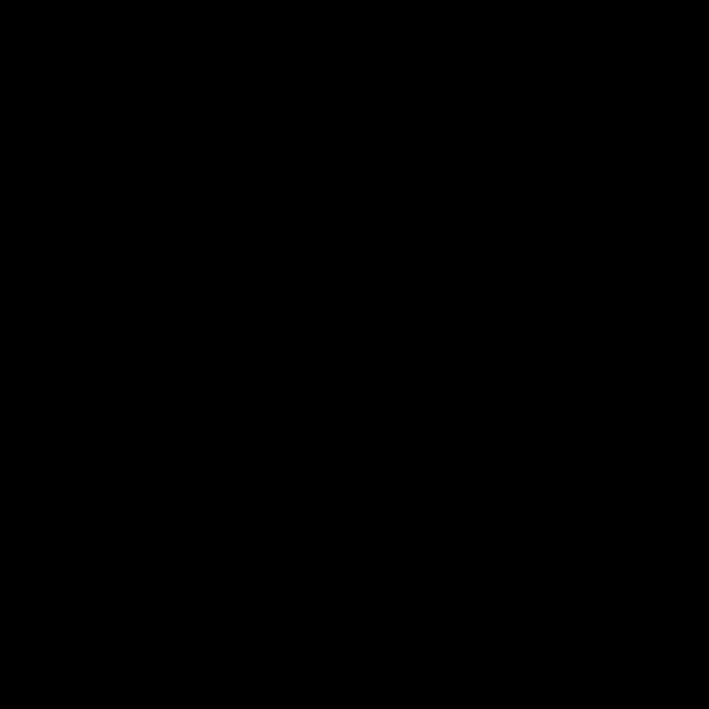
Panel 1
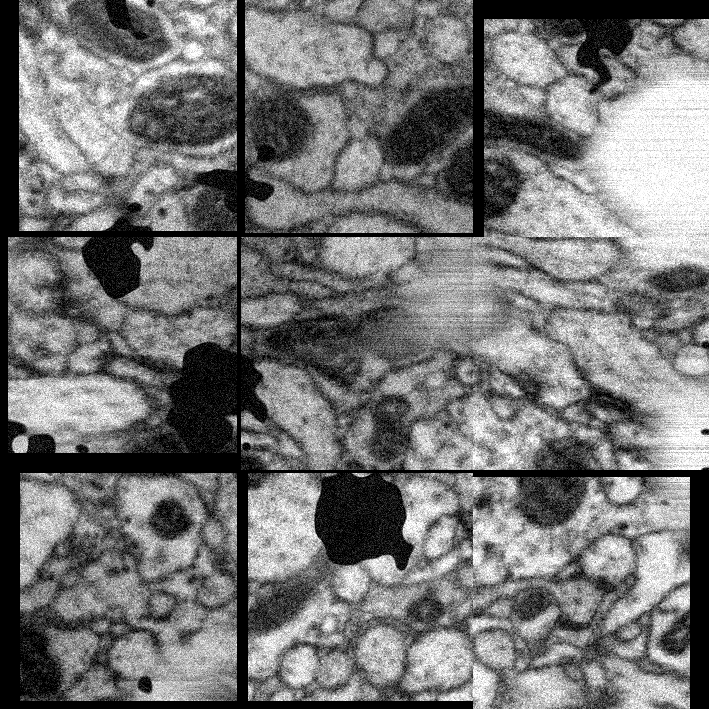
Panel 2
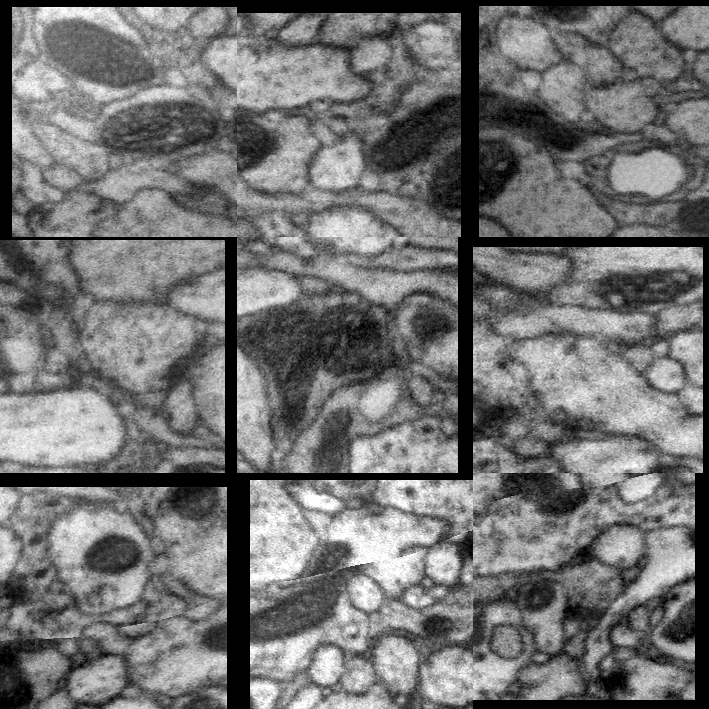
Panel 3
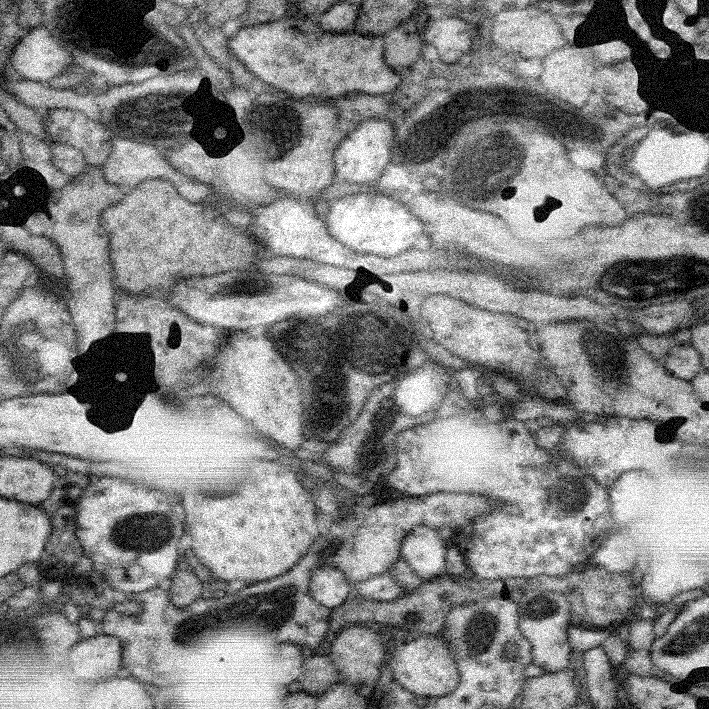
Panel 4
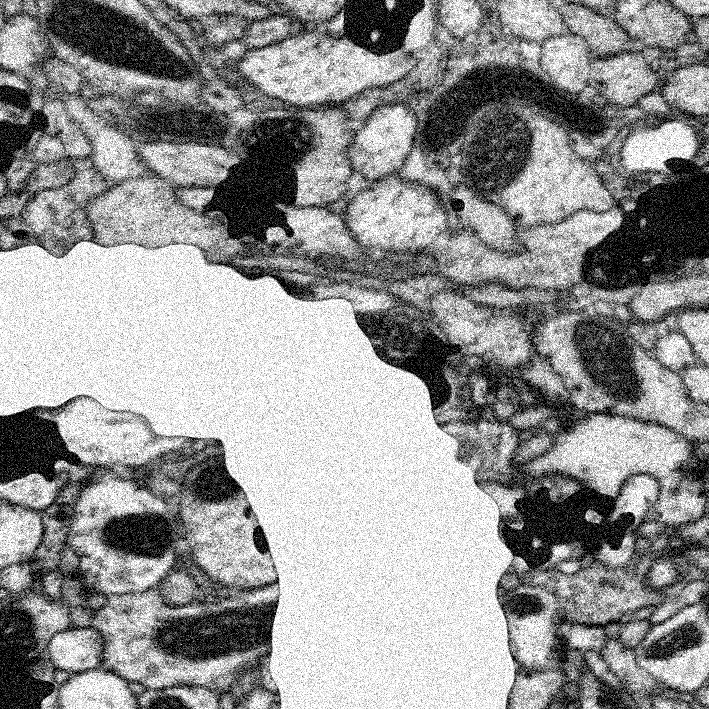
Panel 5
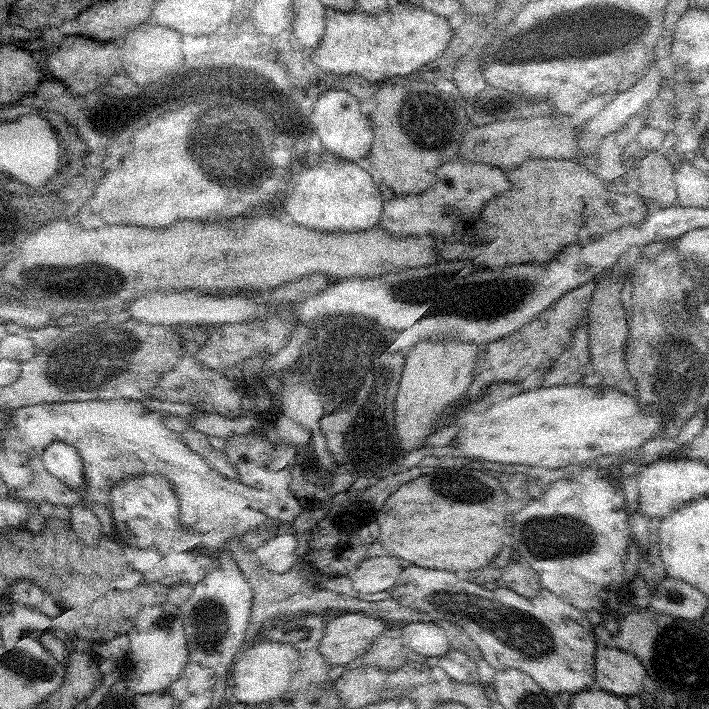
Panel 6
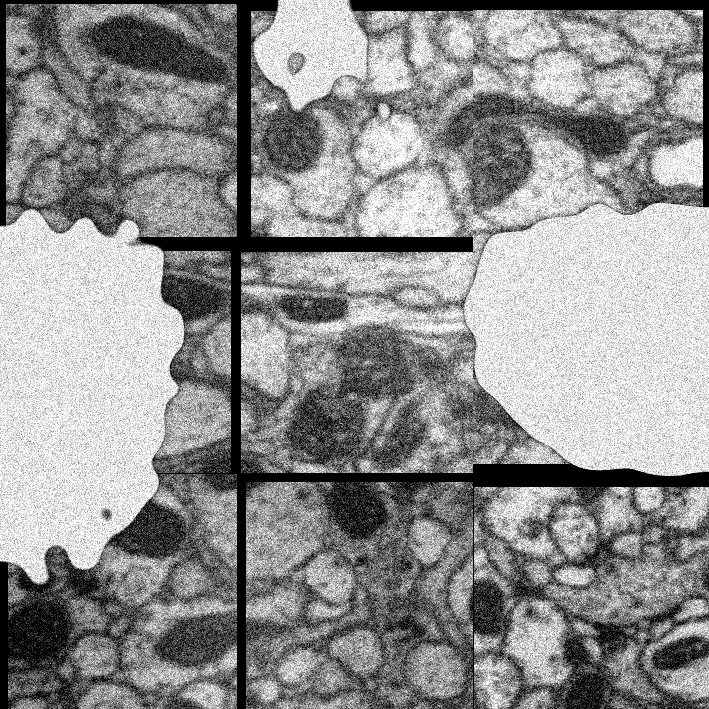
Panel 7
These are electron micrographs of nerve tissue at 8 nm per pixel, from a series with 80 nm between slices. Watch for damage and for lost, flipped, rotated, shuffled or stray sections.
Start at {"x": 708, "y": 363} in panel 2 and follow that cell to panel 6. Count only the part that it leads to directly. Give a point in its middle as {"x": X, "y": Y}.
{"x": 13, "y": 347}

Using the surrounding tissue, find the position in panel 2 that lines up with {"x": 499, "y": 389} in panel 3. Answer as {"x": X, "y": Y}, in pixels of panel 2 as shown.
{"x": 539, "y": 362}

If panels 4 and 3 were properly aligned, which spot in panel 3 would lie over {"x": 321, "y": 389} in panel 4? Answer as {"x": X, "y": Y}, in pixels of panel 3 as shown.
{"x": 286, "y": 392}

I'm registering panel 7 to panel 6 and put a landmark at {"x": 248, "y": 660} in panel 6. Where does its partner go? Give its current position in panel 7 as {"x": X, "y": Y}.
{"x": 451, "y": 658}

